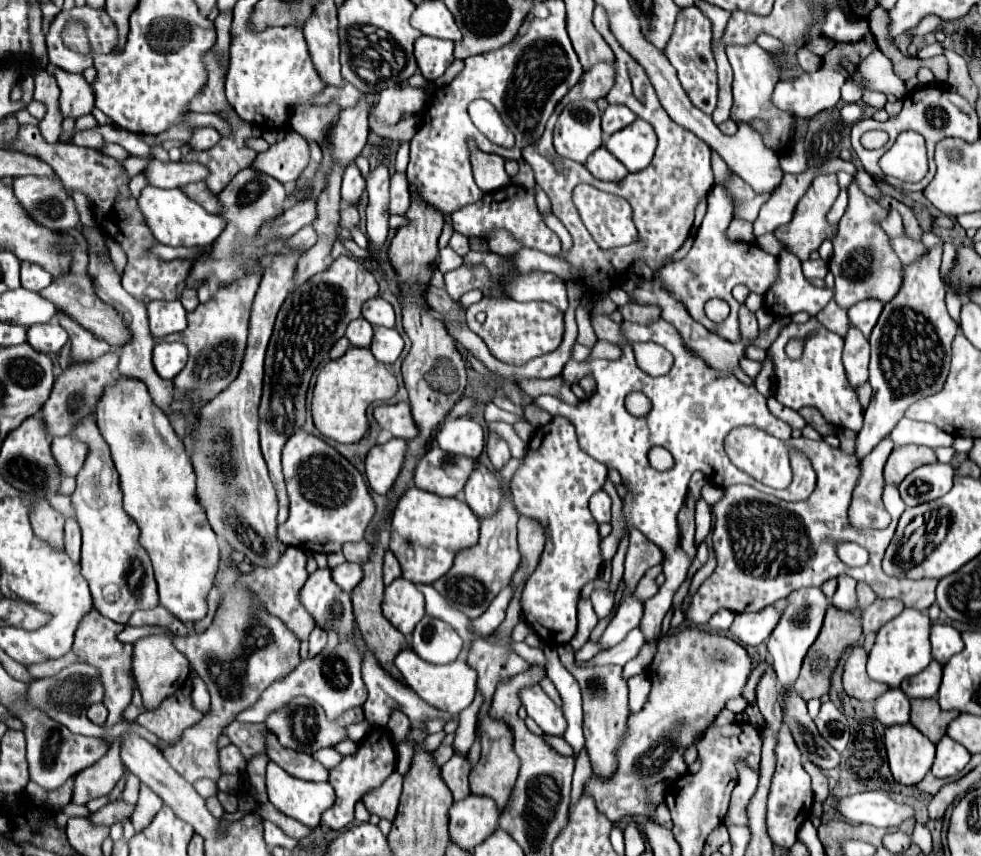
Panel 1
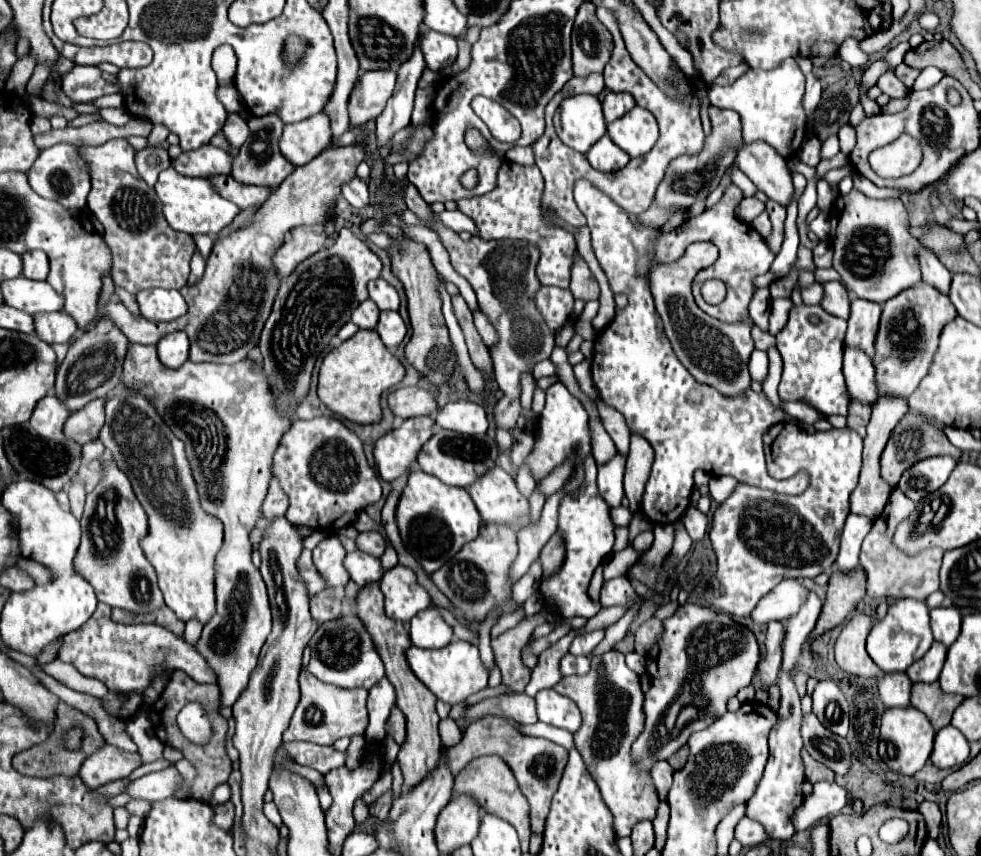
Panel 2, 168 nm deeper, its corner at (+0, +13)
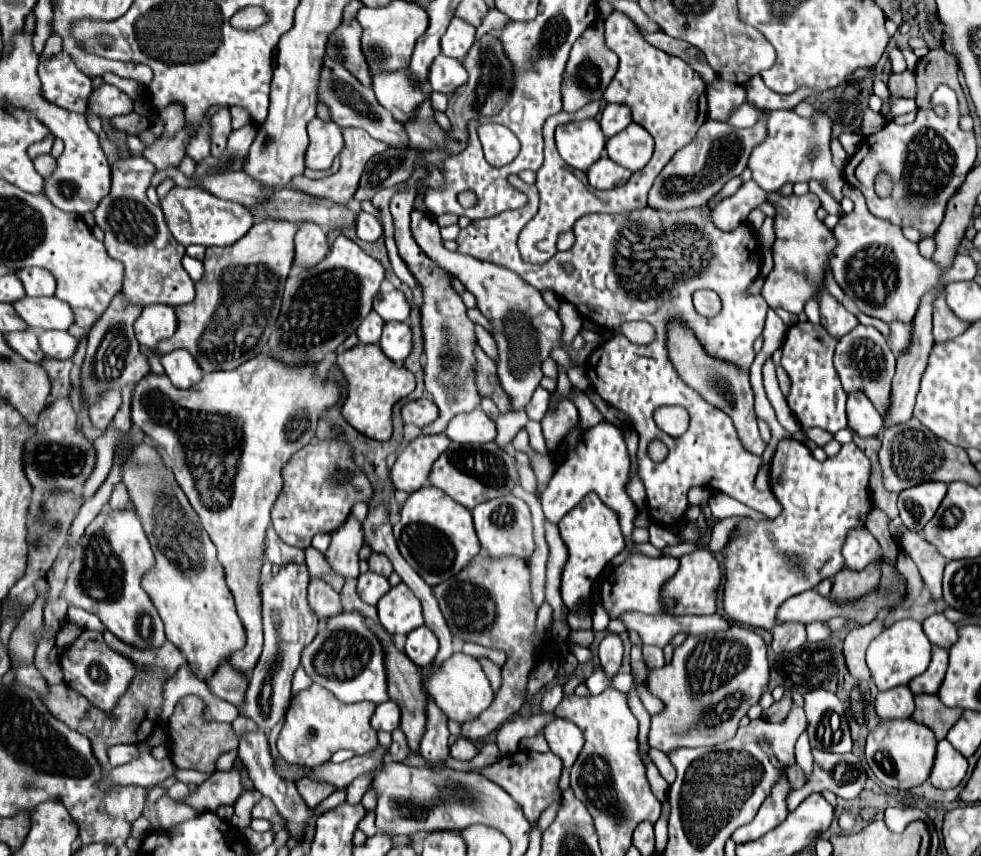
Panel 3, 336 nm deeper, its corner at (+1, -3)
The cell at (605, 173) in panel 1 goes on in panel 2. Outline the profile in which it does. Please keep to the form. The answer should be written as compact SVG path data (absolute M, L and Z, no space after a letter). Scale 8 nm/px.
M603 136L597 144L593 144L585 156L589 164L601 172L621 170L629 162L629 156L617 144L613 144L609 136Z

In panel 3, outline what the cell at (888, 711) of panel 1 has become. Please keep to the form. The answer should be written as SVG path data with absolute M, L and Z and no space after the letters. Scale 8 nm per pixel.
M908 686L878 692L878 696L876 696L876 714L882 720L910 718L912 712L914 712L914 696L908 690Z

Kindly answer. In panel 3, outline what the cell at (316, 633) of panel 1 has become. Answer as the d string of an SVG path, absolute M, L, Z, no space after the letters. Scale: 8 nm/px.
M312 580L308 588L308 604L314 610L314 614L320 618L320 622L326 622L328 618L342 612L340 594L328 588L322 580Z

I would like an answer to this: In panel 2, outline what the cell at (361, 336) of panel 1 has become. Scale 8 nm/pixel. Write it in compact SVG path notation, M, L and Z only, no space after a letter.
M365 300L361 302L361 306L357 306L357 310L353 312L351 320L359 326L359 328L375 328L377 320L379 320L379 308L377 304L373 304L373 300Z

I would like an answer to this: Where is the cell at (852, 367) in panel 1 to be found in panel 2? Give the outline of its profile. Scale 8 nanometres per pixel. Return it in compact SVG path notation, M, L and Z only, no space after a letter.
M857 348L845 350L843 376L847 382L847 392L853 400L859 400L869 406L875 404L877 400L875 368L873 368L873 362L869 362L869 358L861 350Z

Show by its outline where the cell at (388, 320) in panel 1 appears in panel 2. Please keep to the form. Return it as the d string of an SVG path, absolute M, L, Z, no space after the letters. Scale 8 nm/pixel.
M383 278L369 282L369 298L379 306L379 310L399 310L399 294Z

